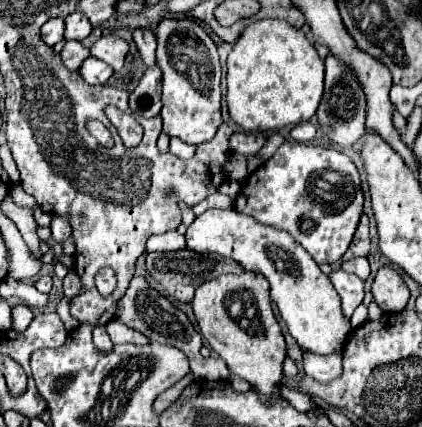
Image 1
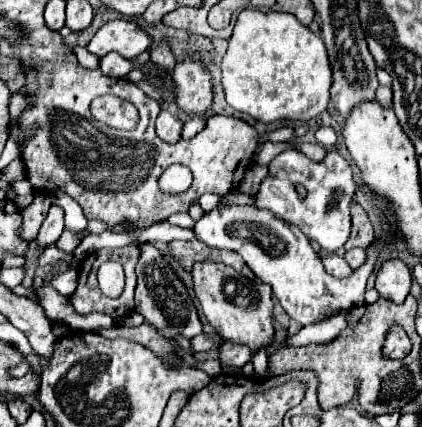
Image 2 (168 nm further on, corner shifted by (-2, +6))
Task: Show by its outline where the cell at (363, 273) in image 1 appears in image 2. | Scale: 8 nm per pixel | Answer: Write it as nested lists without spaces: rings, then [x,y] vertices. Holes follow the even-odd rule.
[[[352,248],[352,250],[348,250],[346,254],[344,254],[344,258],[346,258],[346,262],[350,264],[350,268],[358,268],[360,264],[364,264],[364,260],[366,260],[366,250],[362,250],[362,248]]]

